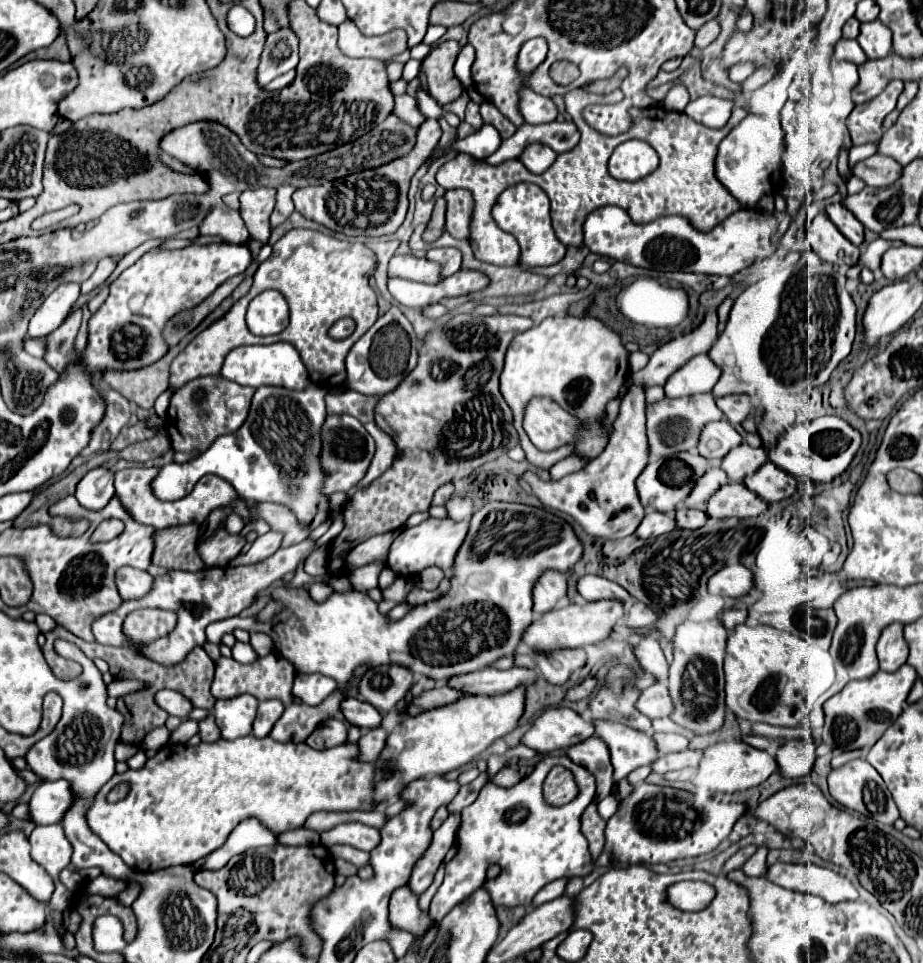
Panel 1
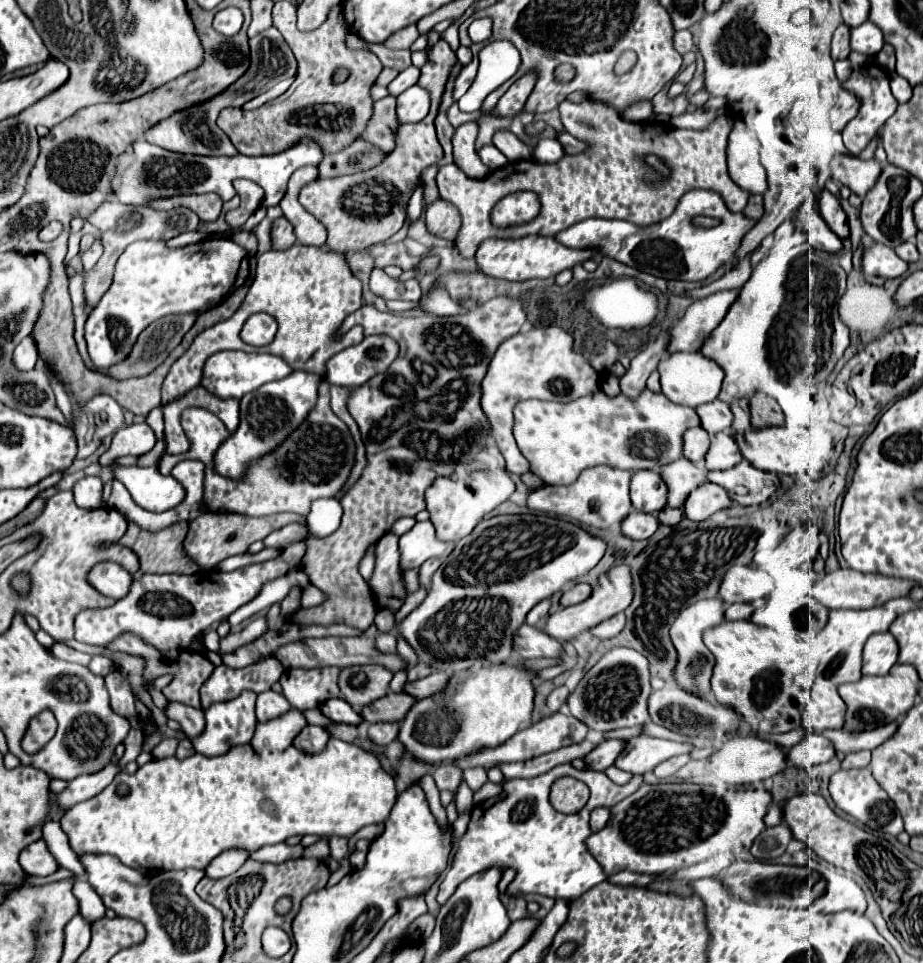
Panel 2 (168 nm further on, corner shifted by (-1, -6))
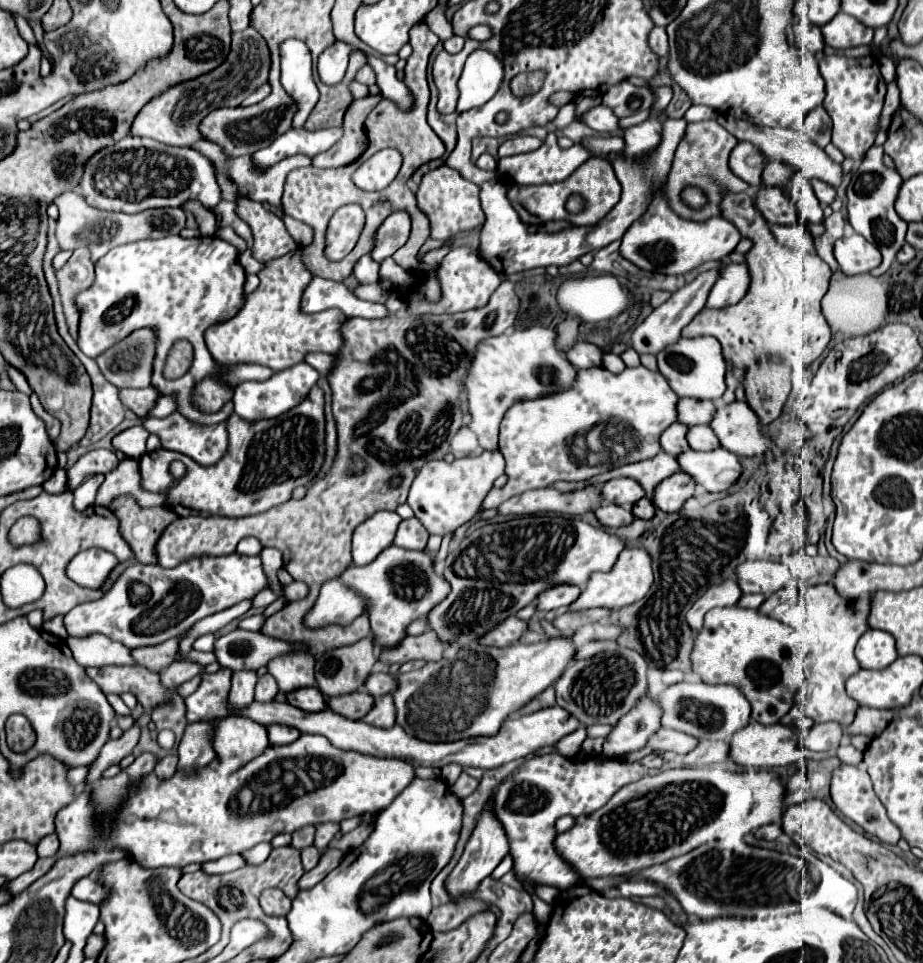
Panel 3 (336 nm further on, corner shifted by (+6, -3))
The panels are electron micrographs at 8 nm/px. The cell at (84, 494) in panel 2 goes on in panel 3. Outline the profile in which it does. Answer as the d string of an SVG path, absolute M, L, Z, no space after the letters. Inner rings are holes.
M54 470L54 474L42 484L42 488L50 494L68 492L68 474L66 474L66 470Z

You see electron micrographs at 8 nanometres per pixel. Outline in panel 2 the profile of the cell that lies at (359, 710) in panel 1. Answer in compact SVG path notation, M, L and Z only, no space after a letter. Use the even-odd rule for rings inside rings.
M329 699L329 701L325 701L325 705L319 705L319 709L321 709L321 713L323 713L325 717L329 717L329 719L335 721L335 723L359 725L359 723L363 721L361 715L355 713L355 711L351 709L351 705L345 703L345 701L341 701L341 699Z

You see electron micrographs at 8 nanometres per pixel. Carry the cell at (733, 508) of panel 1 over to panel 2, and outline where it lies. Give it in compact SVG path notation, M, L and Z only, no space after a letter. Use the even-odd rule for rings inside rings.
M705 481L695 491L691 491L689 497L685 499L683 515L687 519L691 519L691 521L703 521L711 513L721 511L721 509L725 509L729 505L731 505L731 499L725 493L725 489L721 489L719 485L709 483L709 481Z

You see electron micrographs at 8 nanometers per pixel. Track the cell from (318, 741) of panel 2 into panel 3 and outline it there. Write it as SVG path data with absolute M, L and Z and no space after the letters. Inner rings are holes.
M272 724L270 726L270 742L276 746L276 744L290 744L294 740L300 738L302 732L298 732L296 728L292 726L282 726L282 724Z

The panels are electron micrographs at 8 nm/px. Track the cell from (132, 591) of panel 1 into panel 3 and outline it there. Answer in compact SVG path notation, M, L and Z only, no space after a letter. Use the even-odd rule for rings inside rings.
M94 548L76 554L76 558L70 560L66 574L84 588L100 588L116 566L118 566L118 558L114 558L114 554Z

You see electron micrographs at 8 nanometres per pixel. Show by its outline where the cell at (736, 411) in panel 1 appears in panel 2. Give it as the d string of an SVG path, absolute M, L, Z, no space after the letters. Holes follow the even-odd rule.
M719 399L705 403L705 405L699 405L695 411L701 417L701 427L707 429L707 433L727 431L733 423L733 413L731 413L729 405Z

